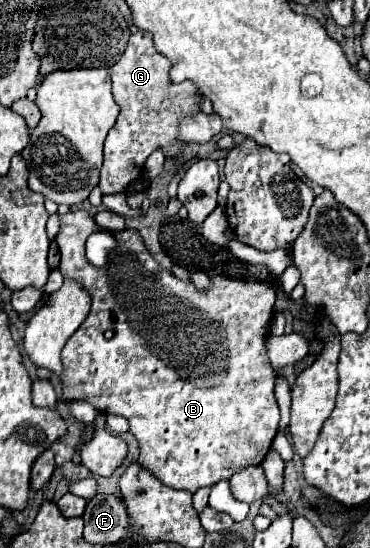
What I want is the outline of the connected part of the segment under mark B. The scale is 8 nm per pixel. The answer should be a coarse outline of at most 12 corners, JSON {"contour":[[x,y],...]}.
{"contour":[[60,216],[92,298],[64,400],[124,416],[142,466],[196,492],[260,464],[280,422],[262,358],[276,298],[110,268]]}

